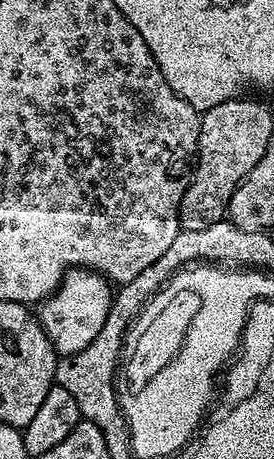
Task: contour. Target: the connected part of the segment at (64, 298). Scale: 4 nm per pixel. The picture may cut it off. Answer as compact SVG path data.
M70 269L61 285L39 305L39 320L45 334L53 341L58 354L68 355L83 351L107 323L107 315L113 306L114 286L92 269Z

